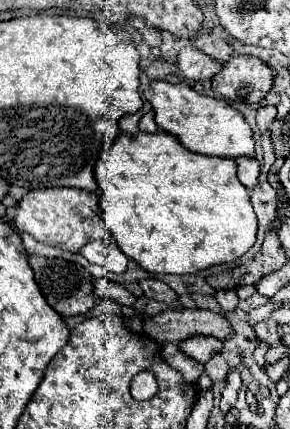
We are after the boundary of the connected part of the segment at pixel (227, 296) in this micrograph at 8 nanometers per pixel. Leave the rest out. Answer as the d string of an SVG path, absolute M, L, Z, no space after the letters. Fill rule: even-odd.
M218 290L215 298L222 307L222 310L226 311L226 313L233 311L239 303L236 290Z

